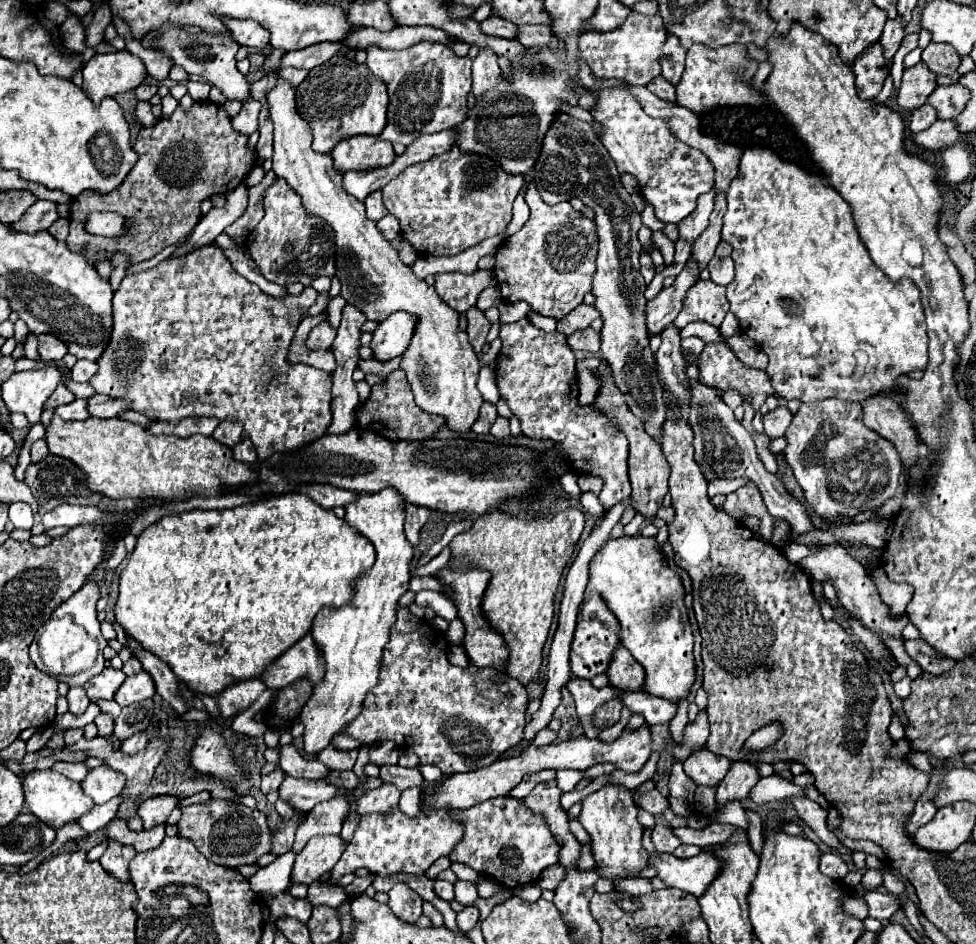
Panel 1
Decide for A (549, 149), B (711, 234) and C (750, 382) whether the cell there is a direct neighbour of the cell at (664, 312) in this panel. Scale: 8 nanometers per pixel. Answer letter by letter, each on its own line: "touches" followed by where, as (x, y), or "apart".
A: touches (645, 319)
B: touches (695, 261)
C: apart

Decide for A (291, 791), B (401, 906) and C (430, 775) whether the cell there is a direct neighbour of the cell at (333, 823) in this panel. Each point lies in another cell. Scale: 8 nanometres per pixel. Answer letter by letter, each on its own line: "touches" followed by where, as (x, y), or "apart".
A: touches (324, 801)
B: apart
C: apart

